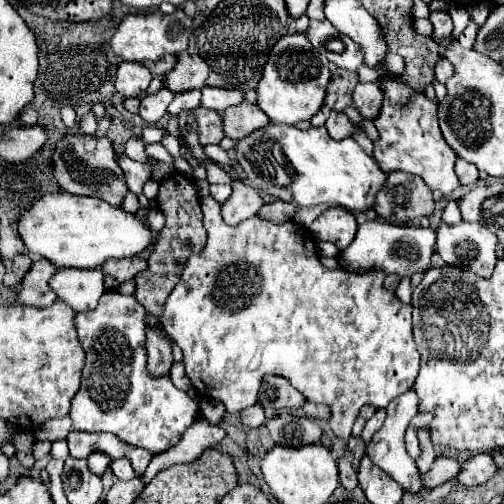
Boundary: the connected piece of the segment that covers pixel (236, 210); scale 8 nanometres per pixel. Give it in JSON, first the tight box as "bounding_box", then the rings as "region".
{"bounding_box":[222,179,266,225],"region":[[[232,179],[232,189],[232,195],[222,205],[222,217],[230,225],[238,225],[240,221],[258,215],[258,211],[266,205],[262,195],[242,179]]]}

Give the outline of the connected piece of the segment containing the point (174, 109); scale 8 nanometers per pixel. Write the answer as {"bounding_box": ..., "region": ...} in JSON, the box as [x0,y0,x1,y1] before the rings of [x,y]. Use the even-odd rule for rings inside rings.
{"bounding_box":[168,91,200,115],"region":[[[184,91],[184,93],[176,93],[174,101],[168,107],[170,115],[180,115],[182,111],[192,111],[200,105],[200,91]]]}

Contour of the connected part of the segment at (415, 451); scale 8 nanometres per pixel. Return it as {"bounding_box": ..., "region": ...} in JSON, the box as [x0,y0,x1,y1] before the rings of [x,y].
{"bounding_box":[406,429,422,459],"region":[[[406,429],[406,451],[412,459],[418,459],[422,455],[422,447],[418,443],[418,437],[416,437],[414,429]]]}

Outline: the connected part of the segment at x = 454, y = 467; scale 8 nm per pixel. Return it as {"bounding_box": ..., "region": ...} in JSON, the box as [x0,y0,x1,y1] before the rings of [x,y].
{"bounding_box":[422,457,460,487],"region":[[[438,457],[432,465],[432,469],[422,477],[422,485],[424,487],[436,487],[442,485],[446,481],[452,481],[460,471],[460,463],[456,459],[446,459],[446,457]]]}

